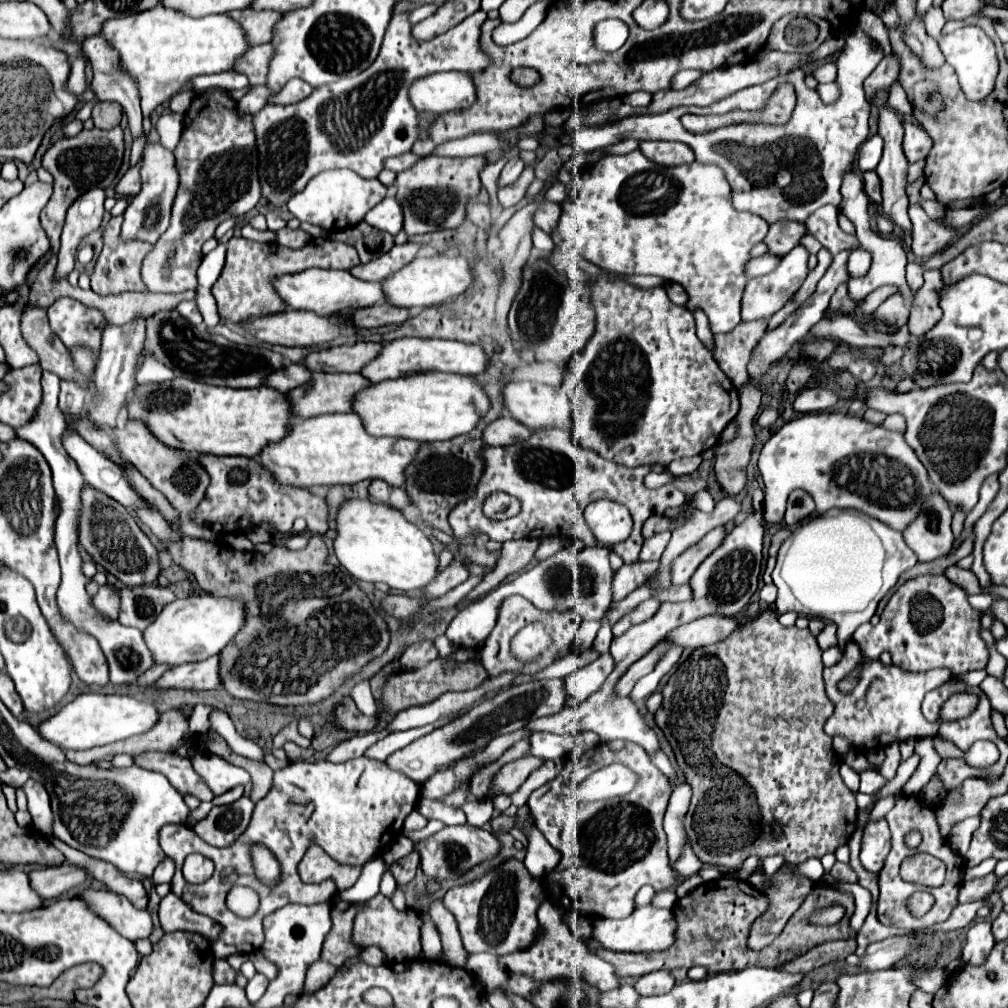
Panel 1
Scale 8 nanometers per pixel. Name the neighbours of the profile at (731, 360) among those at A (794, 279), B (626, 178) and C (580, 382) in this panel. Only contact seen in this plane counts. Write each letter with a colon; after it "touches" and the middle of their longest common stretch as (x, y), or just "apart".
A: touches (754, 319)
B: touches (728, 331)
C: touches (723, 371)

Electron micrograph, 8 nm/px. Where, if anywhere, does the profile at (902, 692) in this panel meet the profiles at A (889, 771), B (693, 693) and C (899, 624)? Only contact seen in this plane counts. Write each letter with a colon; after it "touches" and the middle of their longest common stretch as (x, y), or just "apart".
A: touches (890, 743)
B: touches (831, 703)
C: touches (853, 669)

